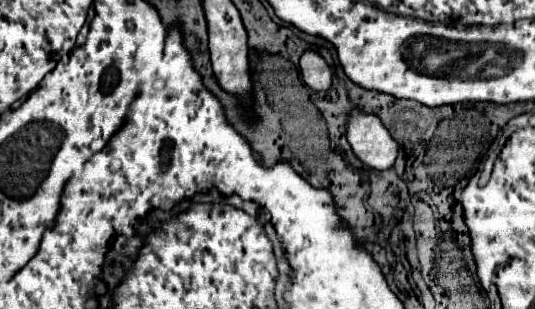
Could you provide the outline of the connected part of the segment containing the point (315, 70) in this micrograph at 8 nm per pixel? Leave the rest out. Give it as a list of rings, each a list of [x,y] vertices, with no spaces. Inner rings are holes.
[[[309,50],[301,56],[299,67],[303,81],[311,89],[315,89],[315,91],[327,91],[329,89],[333,73],[331,73],[329,65],[325,63],[325,59],[319,57],[319,54],[314,50]]]

